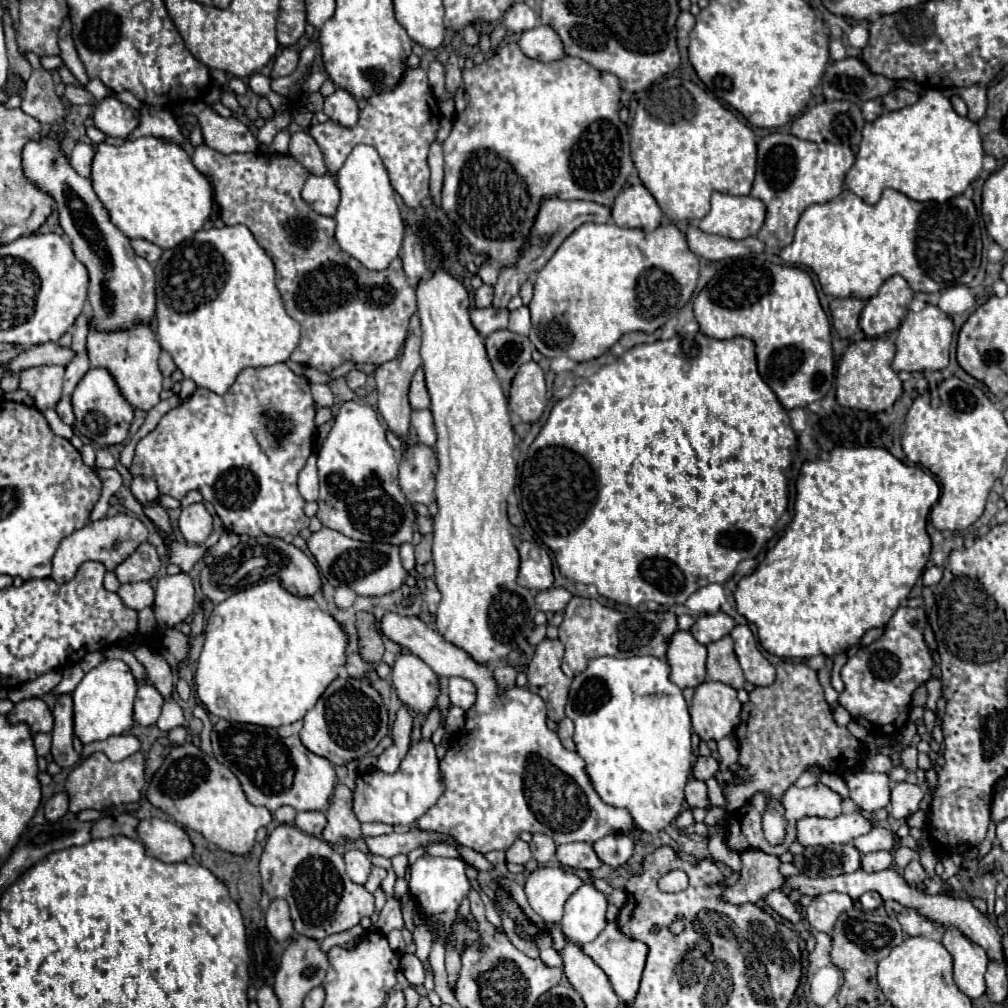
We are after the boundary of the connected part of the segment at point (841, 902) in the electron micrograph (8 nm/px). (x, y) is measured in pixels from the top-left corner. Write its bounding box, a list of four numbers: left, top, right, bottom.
[806,893,852,933]

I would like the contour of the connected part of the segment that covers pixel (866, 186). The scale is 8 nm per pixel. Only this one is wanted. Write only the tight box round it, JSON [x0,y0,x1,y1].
[846,89,982,205]

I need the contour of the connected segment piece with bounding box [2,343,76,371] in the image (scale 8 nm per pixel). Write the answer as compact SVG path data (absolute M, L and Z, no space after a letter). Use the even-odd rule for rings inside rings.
M42 343L30 349L20 349L20 353L6 361L2 367L6 371L22 371L22 367L40 367L40 365L68 365L76 353L72 349L60 347L58 343Z

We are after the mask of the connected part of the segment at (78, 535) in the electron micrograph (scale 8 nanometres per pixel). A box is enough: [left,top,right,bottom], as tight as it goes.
[52,515,148,583]

